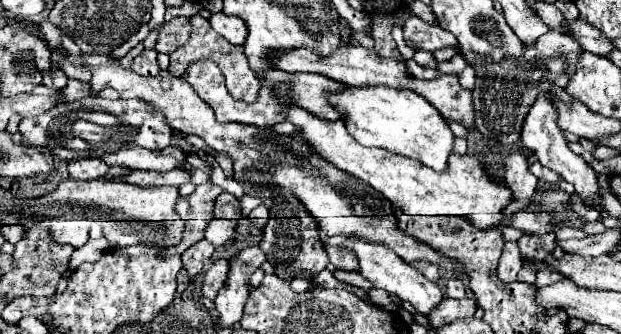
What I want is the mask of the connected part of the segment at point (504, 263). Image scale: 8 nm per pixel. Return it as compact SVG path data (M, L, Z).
M507 241L504 244L501 259L499 259L497 277L505 283L515 283L519 269L521 269L521 253L517 242Z

